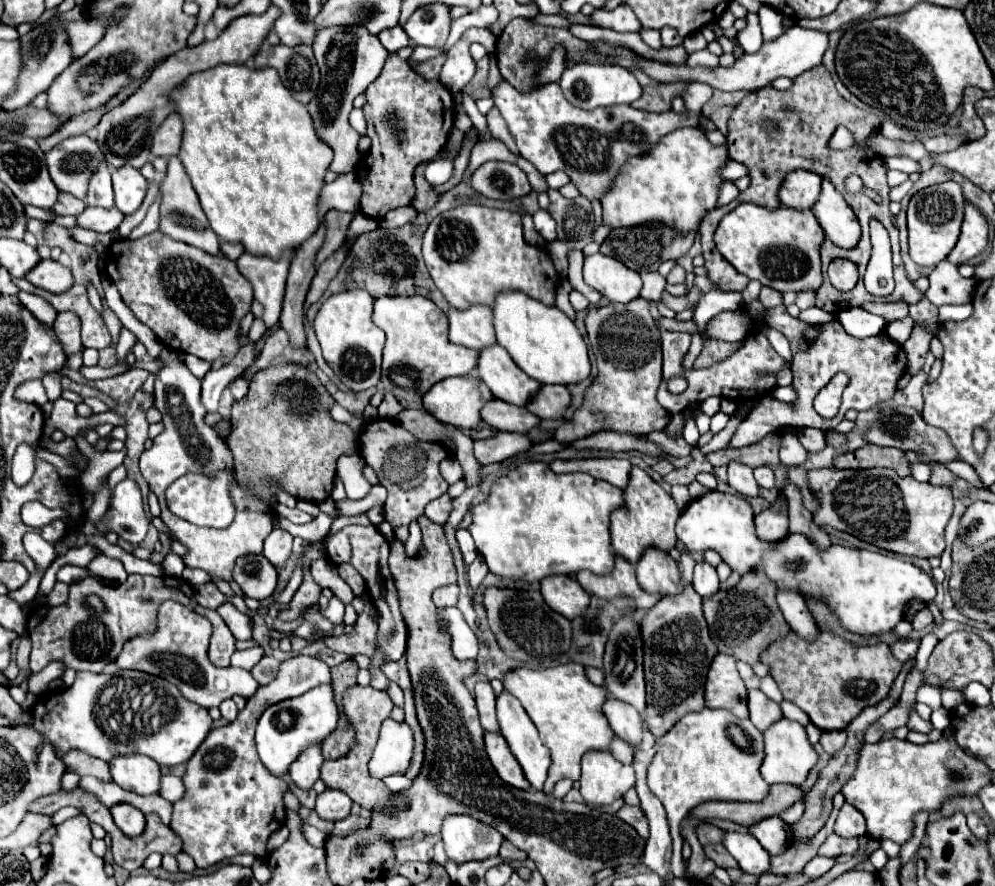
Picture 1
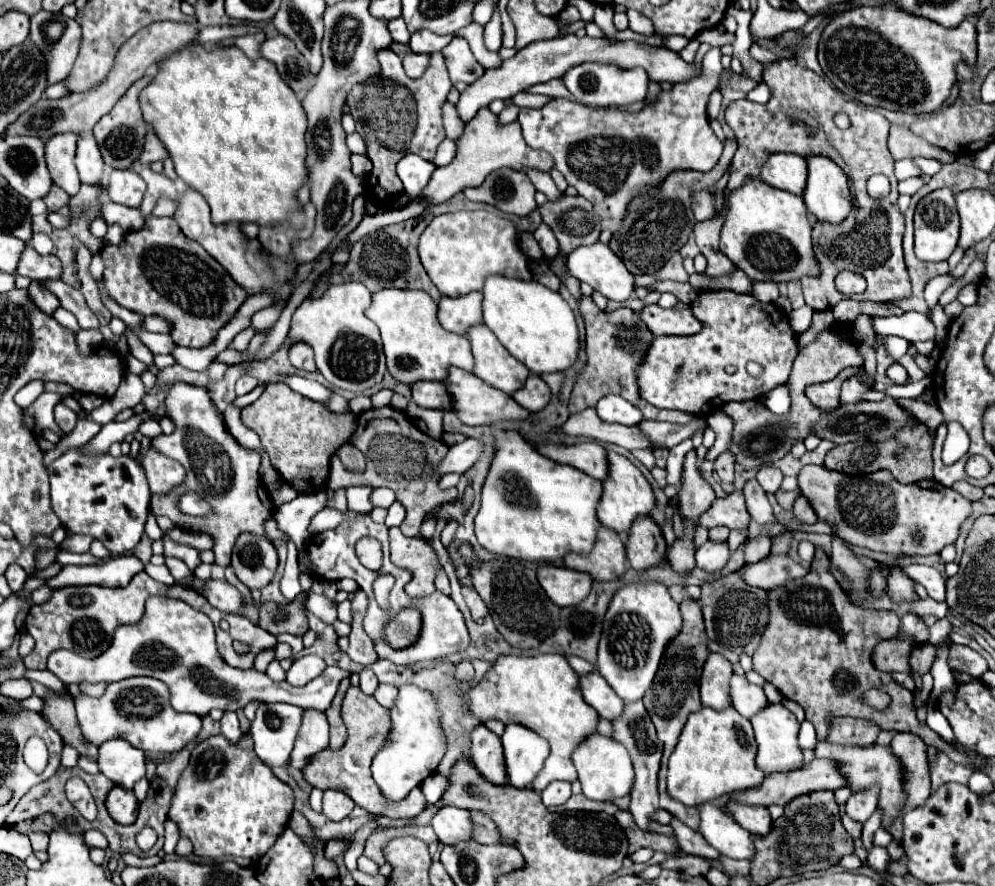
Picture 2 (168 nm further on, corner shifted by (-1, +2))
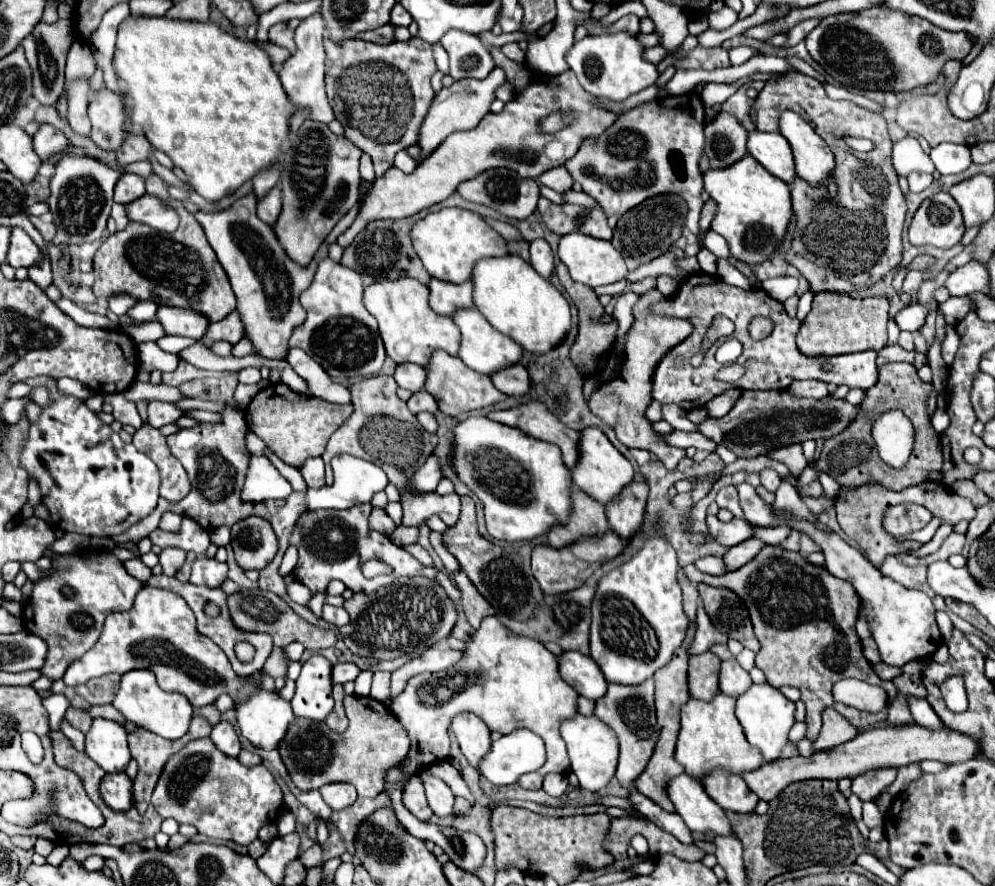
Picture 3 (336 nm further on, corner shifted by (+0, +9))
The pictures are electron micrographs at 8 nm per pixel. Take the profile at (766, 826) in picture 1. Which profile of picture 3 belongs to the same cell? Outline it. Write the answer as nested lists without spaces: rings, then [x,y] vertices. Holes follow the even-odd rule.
[[[712,770],[708,778],[700,778],[706,794],[724,810],[754,812],[758,796],[746,786],[742,776],[728,774],[728,770]]]

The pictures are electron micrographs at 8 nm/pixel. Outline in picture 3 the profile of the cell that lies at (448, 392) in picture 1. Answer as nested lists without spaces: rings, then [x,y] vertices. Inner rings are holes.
[[[400,364],[394,372],[394,380],[398,382],[400,388],[408,388],[412,392],[418,392],[424,388],[424,380],[426,380],[426,370],[422,366],[416,364]]]

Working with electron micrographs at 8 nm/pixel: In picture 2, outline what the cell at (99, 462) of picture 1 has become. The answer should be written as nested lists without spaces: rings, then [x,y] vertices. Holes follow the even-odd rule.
[[[59,403],[59,405],[55,405],[55,423],[63,429],[63,433],[69,433],[69,429],[75,429],[77,415],[75,415],[75,411],[71,411],[69,407]]]

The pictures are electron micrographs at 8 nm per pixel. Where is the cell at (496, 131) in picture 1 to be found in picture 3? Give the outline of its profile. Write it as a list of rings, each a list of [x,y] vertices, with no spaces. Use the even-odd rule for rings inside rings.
[[[568,190],[564,194],[564,198],[568,200],[568,204],[580,204],[580,206],[596,206],[596,202],[592,198],[588,198],[588,194],[584,192],[574,192],[574,190]]]

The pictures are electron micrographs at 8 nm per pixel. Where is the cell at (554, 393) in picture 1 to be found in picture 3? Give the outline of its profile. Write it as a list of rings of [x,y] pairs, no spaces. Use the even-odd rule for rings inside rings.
[[[522,364],[508,366],[496,374],[490,374],[490,378],[492,378],[492,384],[508,396],[522,396],[530,388],[530,378]]]

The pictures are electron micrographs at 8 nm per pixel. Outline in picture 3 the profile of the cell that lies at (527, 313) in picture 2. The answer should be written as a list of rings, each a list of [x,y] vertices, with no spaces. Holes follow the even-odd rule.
[[[516,254],[482,258],[476,262],[472,270],[472,284],[474,306],[498,332],[510,336],[530,352],[552,350],[570,330],[570,306],[566,298]]]

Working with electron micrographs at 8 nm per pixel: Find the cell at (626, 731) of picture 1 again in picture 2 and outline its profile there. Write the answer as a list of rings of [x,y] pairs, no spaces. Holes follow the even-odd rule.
[[[589,673],[585,677],[579,679],[579,687],[581,687],[581,695],[583,699],[595,707],[595,711],[607,719],[607,721],[617,721],[617,717],[621,717],[625,703],[621,701],[621,697],[617,697],[613,693],[613,689],[605,683],[605,679],[599,673]]]

